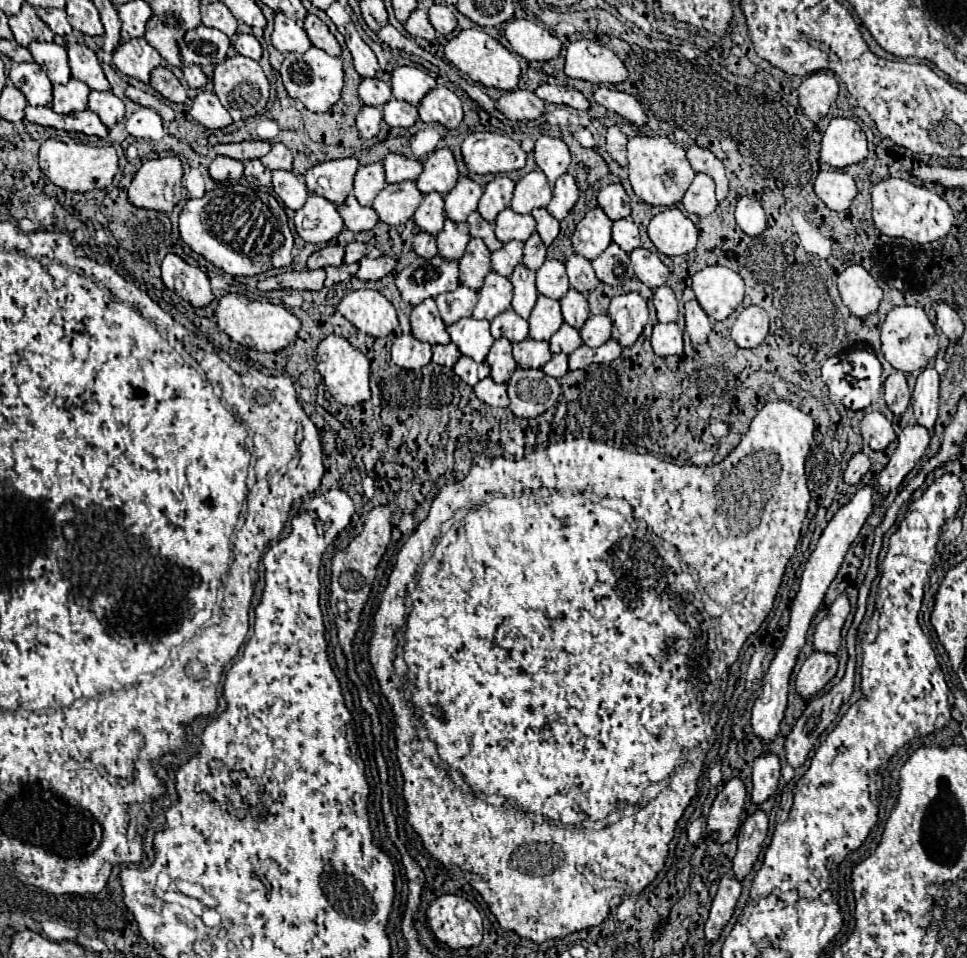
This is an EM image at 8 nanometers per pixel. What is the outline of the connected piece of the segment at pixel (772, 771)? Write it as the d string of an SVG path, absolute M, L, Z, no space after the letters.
M766 753L754 761L754 771L752 771L752 791L750 791L750 801L752 803L764 803L770 795L776 793L780 779L780 761L776 755Z

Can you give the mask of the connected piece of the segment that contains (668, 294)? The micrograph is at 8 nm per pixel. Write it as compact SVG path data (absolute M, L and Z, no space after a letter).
M666 285L654 289L654 299L652 299L654 307L656 307L656 315L660 323L672 323L678 317L678 301L674 297L674 291Z

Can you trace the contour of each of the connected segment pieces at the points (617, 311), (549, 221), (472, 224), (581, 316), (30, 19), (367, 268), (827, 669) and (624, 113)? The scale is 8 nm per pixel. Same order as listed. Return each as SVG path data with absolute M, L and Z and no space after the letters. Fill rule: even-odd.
M626 293L610 301L608 317L612 319L612 339L622 347L632 347L648 323L648 307L638 293Z
M534 209L532 217L536 219L536 231L538 231L538 235L542 237L544 245L548 247L558 237L560 223L546 209Z
M476 211L468 215L466 223L468 223L468 229L470 229L470 237L482 239L490 251L496 251L496 249L502 247L502 243L494 237L494 225L484 221Z
M570 289L562 299L560 299L560 307L562 307L562 317L564 323L568 323L574 329L580 329L584 325L584 321L590 315L588 309L588 301L582 293L578 293L576 289Z
M24 3L22 11L10 17L10 29L14 33L16 43L22 47L28 47L32 41L52 41L54 39L54 33L42 19L38 19L30 3Z
M362 257L360 259L360 269L356 273L356 277L360 281L378 281L384 275L388 275L392 269L396 267L396 259L392 257L378 257L378 259L370 259L370 257Z
M812 653L796 675L796 693L804 699L816 695L838 669L838 659L828 653Z
M602 85L602 87L596 89L594 99L602 107L606 107L608 111L614 111L620 117L624 117L626 121L630 121L632 125L646 125L648 123L648 117L644 113L642 105L638 105L638 101L632 95L628 95L628 93L622 93L622 91L616 91L616 89L608 89L606 85Z

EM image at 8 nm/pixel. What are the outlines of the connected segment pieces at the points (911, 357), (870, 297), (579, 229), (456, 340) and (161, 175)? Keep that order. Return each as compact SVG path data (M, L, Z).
M894 307L882 321L880 343L886 361L902 373L922 371L928 365L928 361L938 353L938 335L922 307Z
M850 265L838 275L838 293L852 315L864 317L878 311L882 289L862 265Z
M594 207L590 209L584 219L576 225L576 231L572 233L572 247L578 255L586 257L588 261L596 259L610 243L610 229L612 221L602 213L602 209Z
M466 317L446 327L446 331L452 343L460 349L460 353L474 359L476 363L482 363L486 359L486 353L490 351L490 345L494 343L490 335L490 323L474 321L474 317Z
M178 157L146 161L128 189L134 207L172 213L182 199L182 163Z

